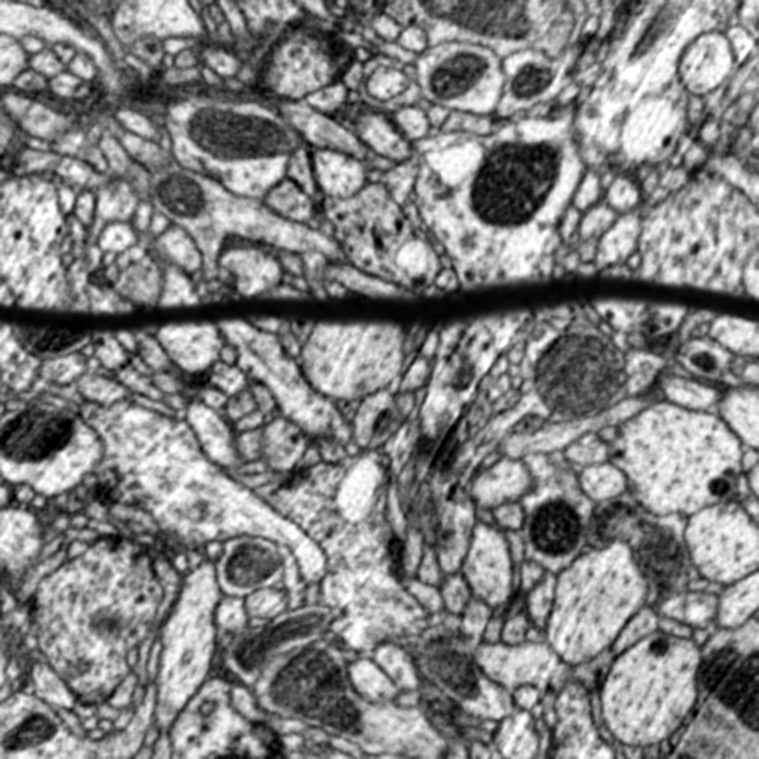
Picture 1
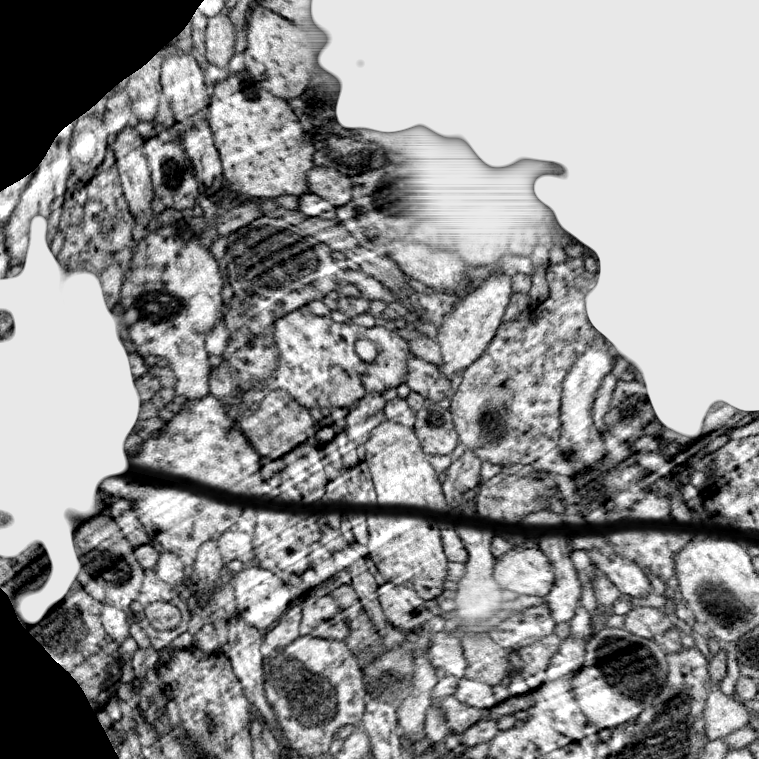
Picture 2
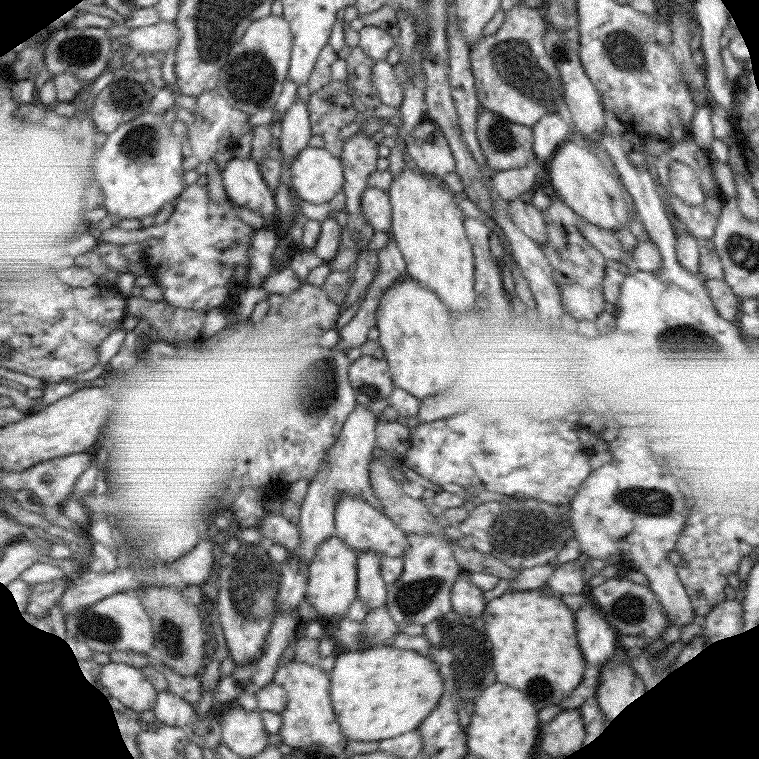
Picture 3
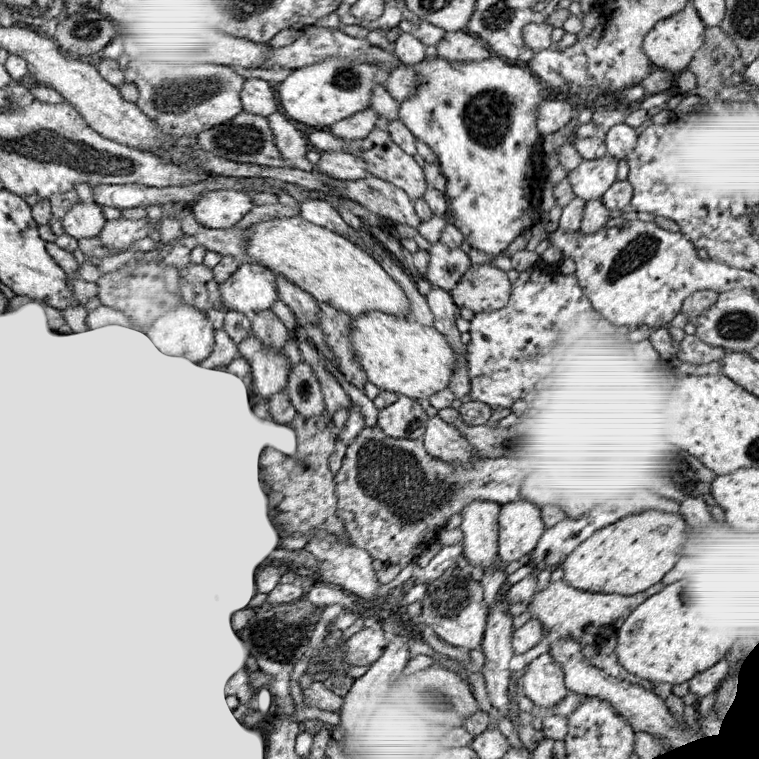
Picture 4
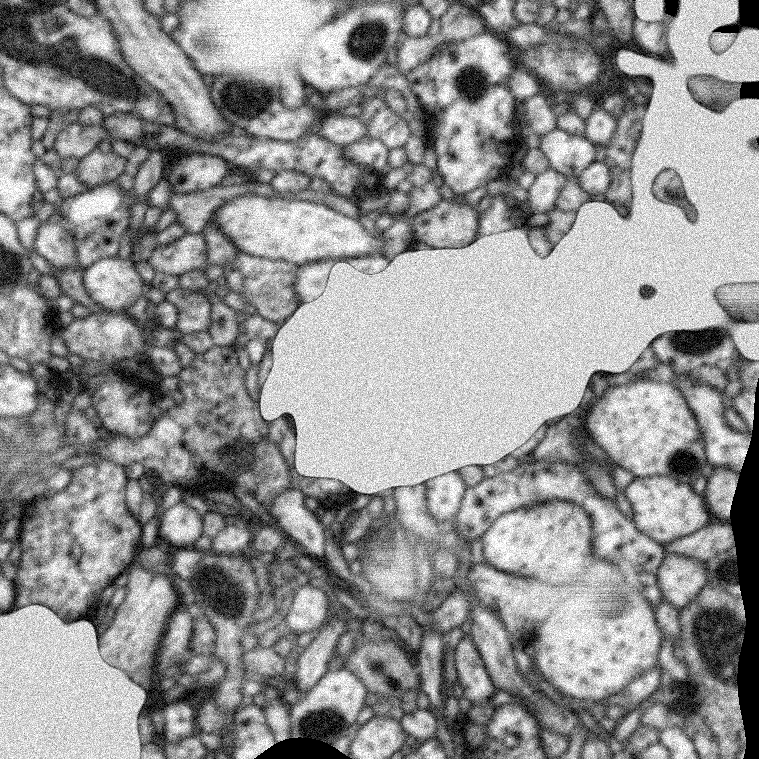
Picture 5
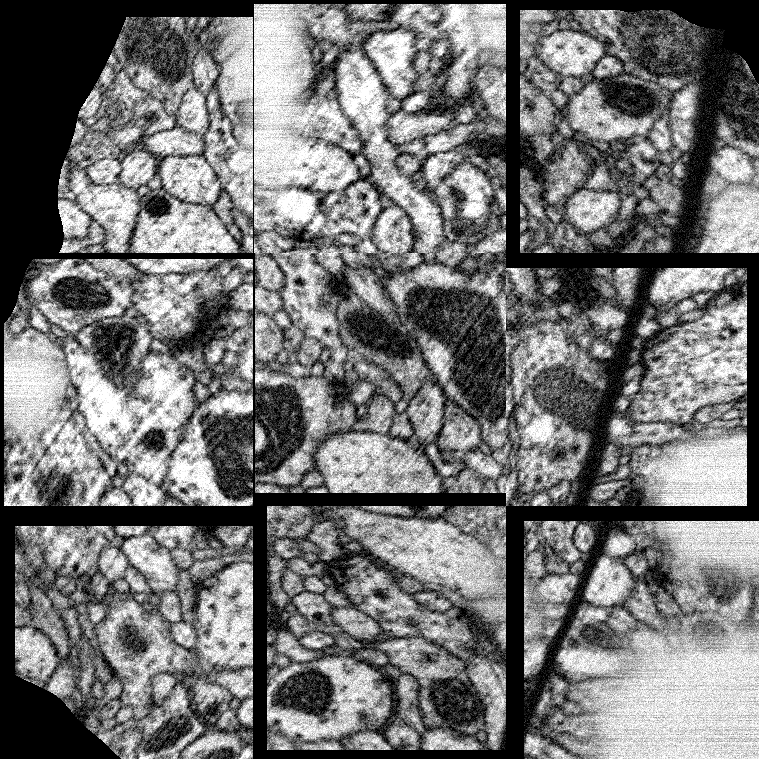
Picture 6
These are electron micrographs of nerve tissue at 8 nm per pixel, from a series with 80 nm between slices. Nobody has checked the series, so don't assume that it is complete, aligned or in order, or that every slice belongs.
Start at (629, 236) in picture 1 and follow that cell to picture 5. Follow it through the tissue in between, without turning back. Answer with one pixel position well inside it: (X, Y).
(571, 155)

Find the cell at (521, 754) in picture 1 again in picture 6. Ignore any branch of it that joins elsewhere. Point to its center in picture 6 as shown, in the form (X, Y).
(390, 47)

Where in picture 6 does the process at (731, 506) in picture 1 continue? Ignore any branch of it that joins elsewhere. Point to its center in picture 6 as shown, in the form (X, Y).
(190, 178)

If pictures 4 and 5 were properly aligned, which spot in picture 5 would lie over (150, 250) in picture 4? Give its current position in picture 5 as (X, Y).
(121, 188)

